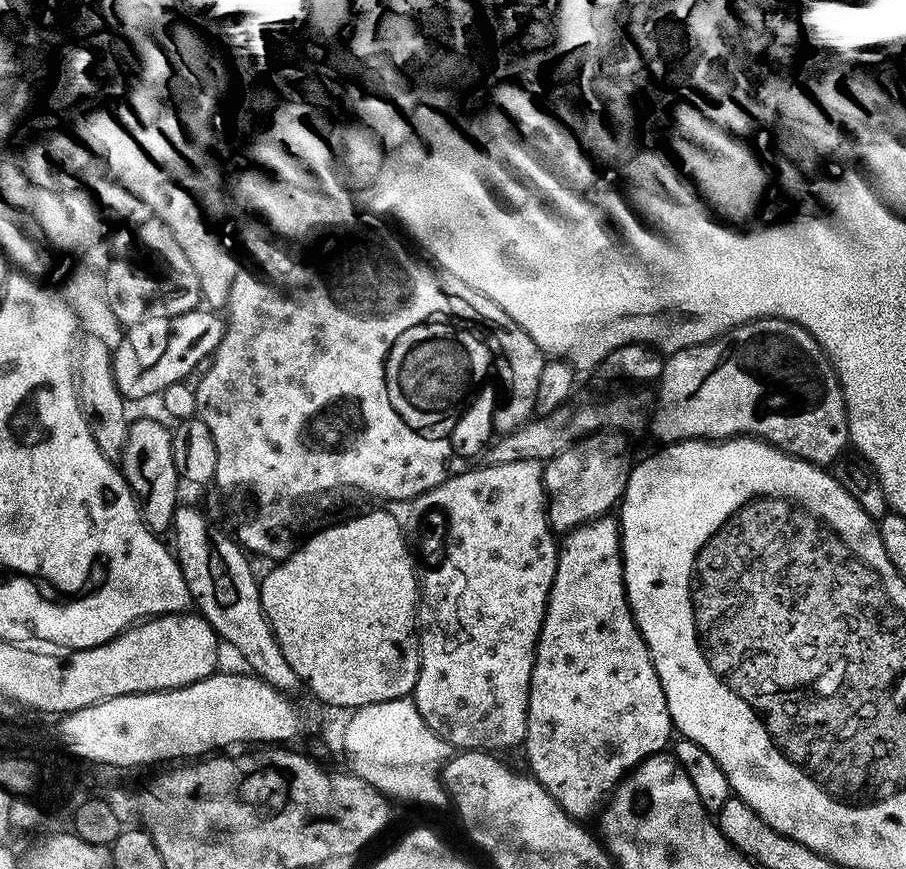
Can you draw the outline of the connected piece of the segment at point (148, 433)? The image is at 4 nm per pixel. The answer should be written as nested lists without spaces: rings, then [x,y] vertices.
[[[133,419],[128,426],[127,456],[127,482],[142,505],[142,515],[153,532],[164,534],[167,528],[169,531],[173,527],[176,519],[176,510],[181,503],[180,484],[182,485],[178,452],[177,449],[176,452],[172,449],[172,436],[168,433],[167,426],[160,420]]]

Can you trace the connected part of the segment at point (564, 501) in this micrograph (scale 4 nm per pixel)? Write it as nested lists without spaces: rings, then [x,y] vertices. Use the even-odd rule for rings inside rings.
[[[616,434],[589,435],[543,465],[548,522],[557,533],[567,534],[589,521],[603,517],[607,508],[615,506],[616,499],[628,484],[628,475],[634,472],[634,468],[631,468],[632,456],[624,449],[620,439]]]

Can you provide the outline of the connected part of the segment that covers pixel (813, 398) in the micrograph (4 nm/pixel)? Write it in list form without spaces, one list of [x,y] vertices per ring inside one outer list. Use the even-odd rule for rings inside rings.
[[[776,316],[751,320],[749,324],[739,324],[706,344],[695,344],[673,352],[665,359],[658,387],[650,429],[660,440],[668,440],[671,436],[676,442],[685,439],[684,416],[688,416],[694,427],[709,428],[712,432],[728,432],[724,434],[759,438],[764,442],[785,440],[792,444],[786,448],[789,456],[806,460],[813,466],[835,465],[841,459],[840,448],[847,449],[850,444],[848,412],[844,408],[840,379],[820,343],[802,325],[792,320],[779,320]]]

